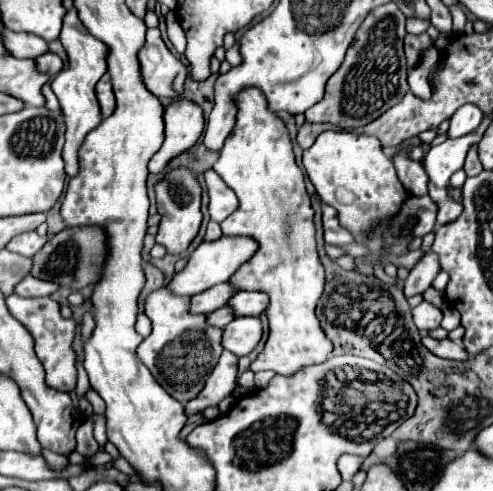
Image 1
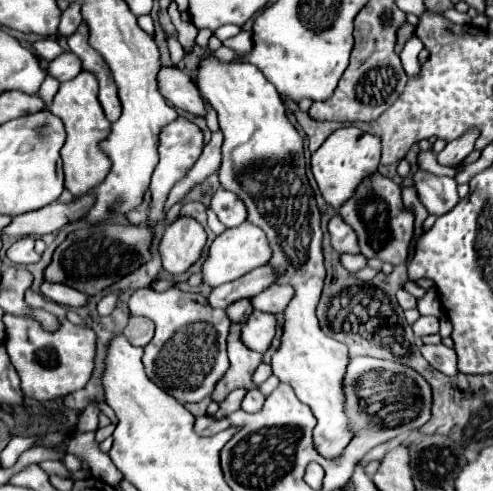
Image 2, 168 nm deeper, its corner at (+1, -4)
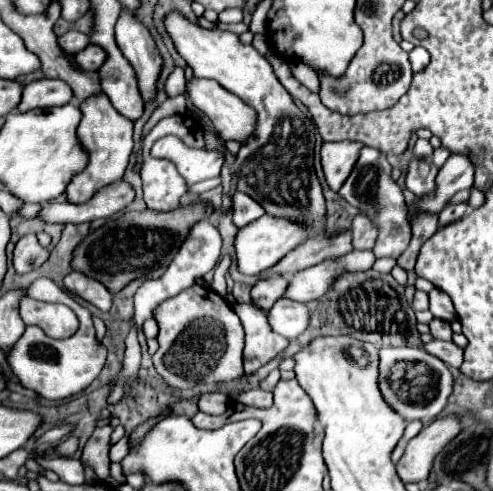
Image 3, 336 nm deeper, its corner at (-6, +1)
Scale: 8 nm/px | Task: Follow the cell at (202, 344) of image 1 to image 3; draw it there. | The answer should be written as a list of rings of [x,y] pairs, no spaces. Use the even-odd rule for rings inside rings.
[[[193,285],[179,295],[165,299],[163,305],[155,311],[159,323],[159,351],[153,355],[153,365],[157,373],[165,379],[167,385],[175,389],[193,389],[197,385],[211,385],[221,381],[233,381],[243,375],[243,327],[233,307],[217,295],[211,287]]]

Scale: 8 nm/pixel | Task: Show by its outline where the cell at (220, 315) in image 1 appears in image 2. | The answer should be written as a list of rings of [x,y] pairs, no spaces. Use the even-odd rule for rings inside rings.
[[[242,298],[242,300],[234,302],[234,304],[230,304],[226,308],[226,312],[228,312],[232,322],[246,322],[248,316],[252,314],[252,302],[250,302],[250,298]]]

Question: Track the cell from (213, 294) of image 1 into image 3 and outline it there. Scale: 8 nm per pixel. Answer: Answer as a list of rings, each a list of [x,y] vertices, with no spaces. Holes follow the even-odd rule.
[[[345,231],[333,239],[327,237],[327,233],[321,233],[317,237],[309,237],[305,243],[297,245],[293,251],[289,251],[277,265],[273,265],[271,269],[259,273],[259,279],[269,279],[273,275],[283,275],[283,277],[291,277],[293,273],[307,269],[311,265],[317,265],[325,259],[335,259],[335,257],[343,257],[347,253],[353,251],[351,245],[351,233]]]

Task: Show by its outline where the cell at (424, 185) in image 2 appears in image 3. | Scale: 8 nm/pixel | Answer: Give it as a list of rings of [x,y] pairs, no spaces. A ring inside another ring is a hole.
[[[413,159],[407,169],[405,185],[411,193],[415,193],[415,197],[427,197],[437,189],[435,177],[437,177],[437,167],[433,165],[431,159]]]

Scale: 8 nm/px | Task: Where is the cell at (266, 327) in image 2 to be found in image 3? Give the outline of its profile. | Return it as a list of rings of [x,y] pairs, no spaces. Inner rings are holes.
[[[279,299],[267,311],[267,321],[269,321],[269,327],[277,335],[285,339],[295,339],[299,333],[305,331],[307,321],[309,321],[309,311],[303,303]]]

